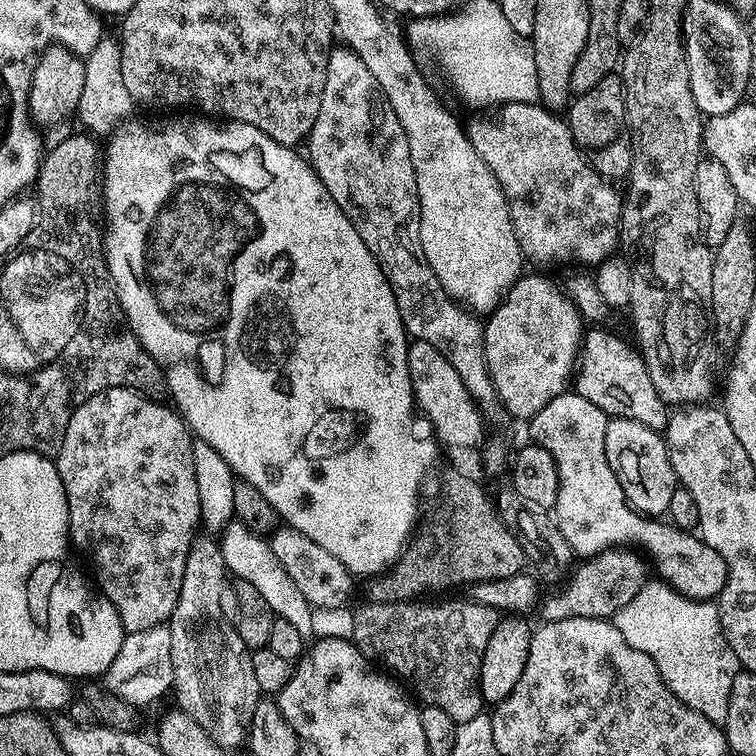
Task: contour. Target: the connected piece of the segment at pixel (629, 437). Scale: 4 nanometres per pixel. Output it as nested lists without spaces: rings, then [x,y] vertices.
[[[612,418],[606,426],[605,450],[606,462],[610,462],[610,470],[614,470],[618,486],[622,486],[628,507],[648,518],[663,517],[670,504],[670,494],[678,487],[663,435],[657,429],[642,426],[642,422],[630,418]]]

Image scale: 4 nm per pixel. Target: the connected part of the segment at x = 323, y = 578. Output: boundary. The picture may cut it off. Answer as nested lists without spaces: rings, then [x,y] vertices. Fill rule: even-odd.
[[[280,526],[271,533],[270,545],[274,558],[284,568],[286,574],[294,582],[294,586],[302,592],[302,597],[308,601],[313,609],[342,607],[349,603],[352,596],[354,577],[330,554],[322,550],[318,542],[310,542],[306,534],[287,526]]]

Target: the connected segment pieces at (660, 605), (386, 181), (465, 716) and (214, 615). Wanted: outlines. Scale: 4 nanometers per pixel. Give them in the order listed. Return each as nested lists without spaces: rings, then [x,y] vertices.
[[[652,578],[638,590],[638,594],[634,594],[634,598],[630,598],[630,602],[626,602],[626,606],[622,606],[622,610],[616,612],[614,623],[634,650],[642,650],[642,654],[652,659],[668,689],[686,707],[702,714],[702,718],[711,724],[722,726],[726,722],[738,663],[724,640],[715,603],[692,600],[675,592],[663,580]]]
[[[347,46],[333,47],[328,53],[326,86],[307,144],[306,160],[312,171],[326,186],[330,198],[338,202],[342,214],[350,218],[390,282],[405,332],[412,340],[430,342],[441,352],[458,370],[458,378],[477,404],[495,405],[496,391],[484,362],[481,321],[446,294],[422,254],[418,186],[406,130],[402,130],[394,106],[390,106],[362,58]]]
[[[470,598],[463,599],[436,606],[418,604],[422,602],[399,604],[368,602],[365,608],[355,609],[354,630],[351,638],[357,650],[364,655],[365,661],[375,662],[393,677],[401,681],[404,679],[403,683],[409,689],[412,687],[424,699],[423,703],[427,707],[437,708],[450,714],[455,724],[470,722],[470,718],[481,715],[479,682],[482,654],[486,654],[486,642],[490,642],[490,634],[494,634],[494,630],[502,619],[502,614],[497,608],[475,604]]]
[[[197,535],[189,546],[178,602],[166,625],[170,634],[172,688],[180,703],[177,704],[179,711],[194,718],[216,743],[232,750],[239,740],[241,743],[245,721],[261,703],[262,693],[254,679],[250,649],[244,645],[235,627],[224,622],[220,610],[220,595],[224,588],[226,592],[226,569],[219,543],[211,535],[203,535]]]

